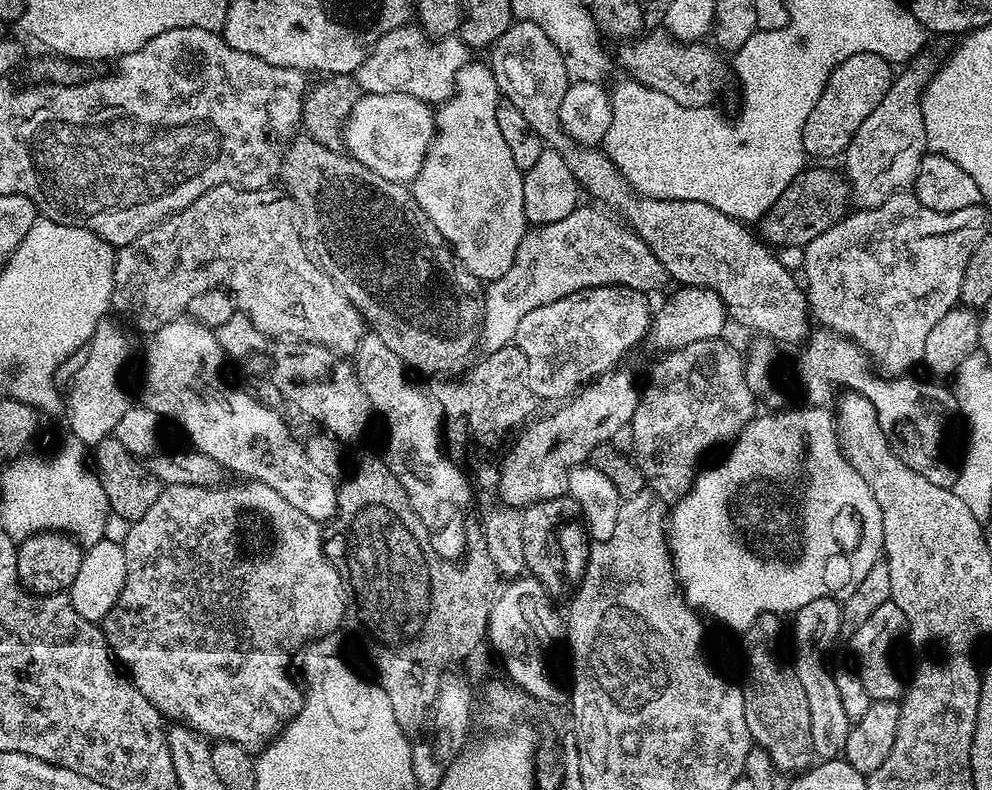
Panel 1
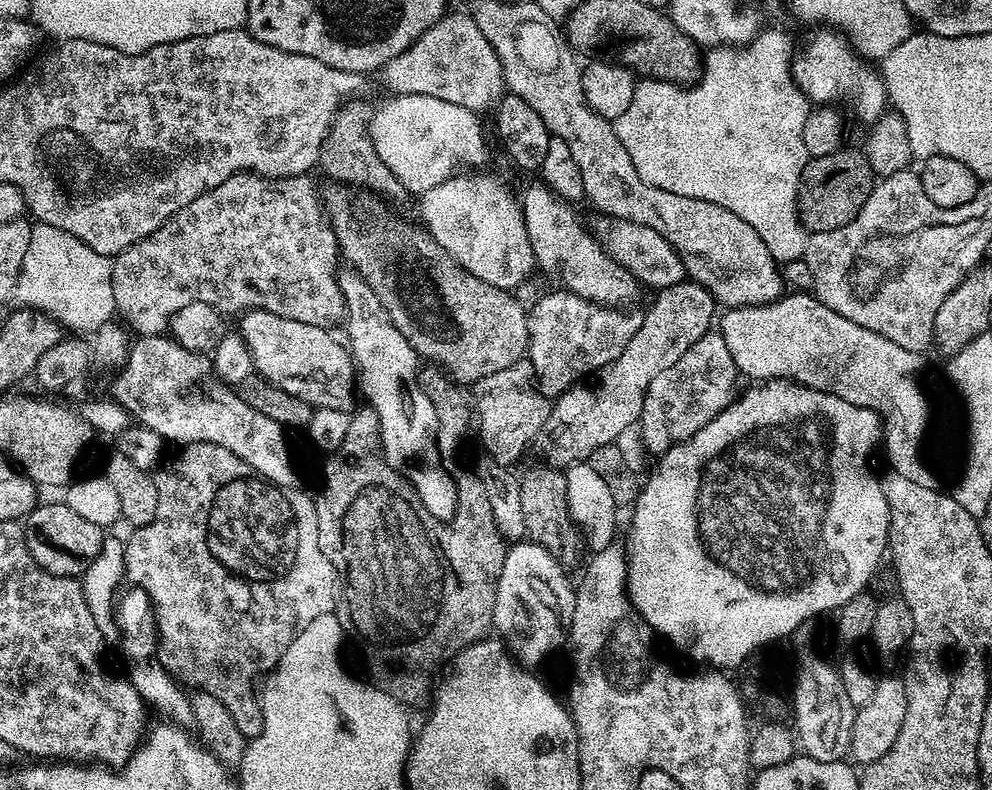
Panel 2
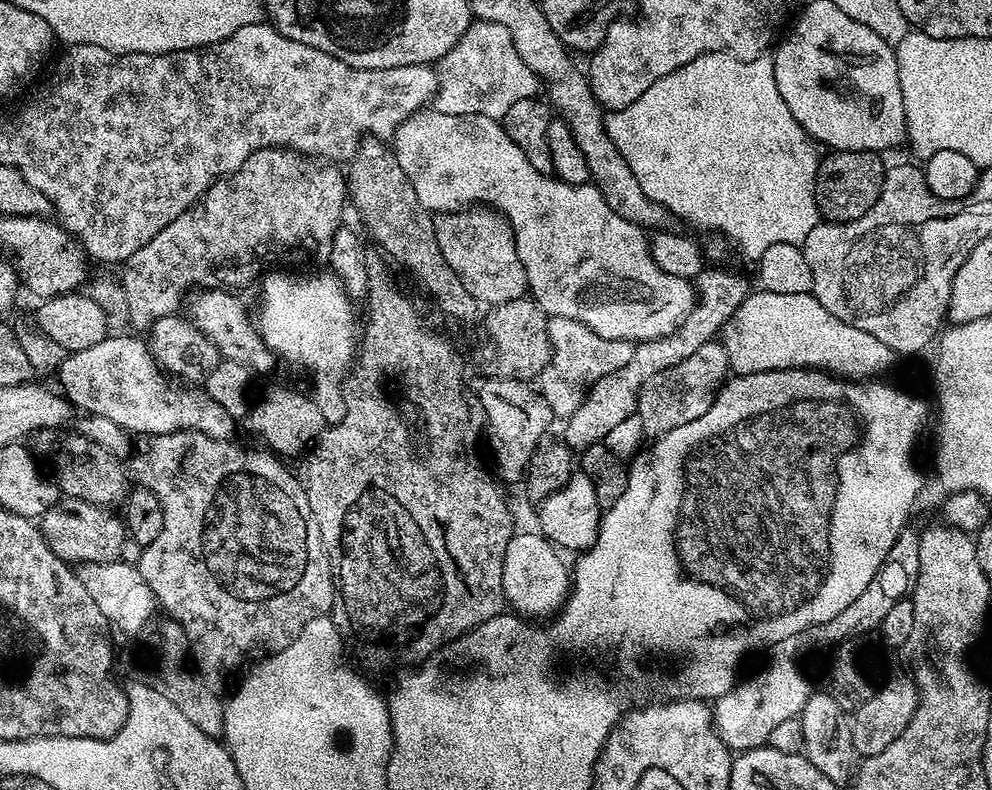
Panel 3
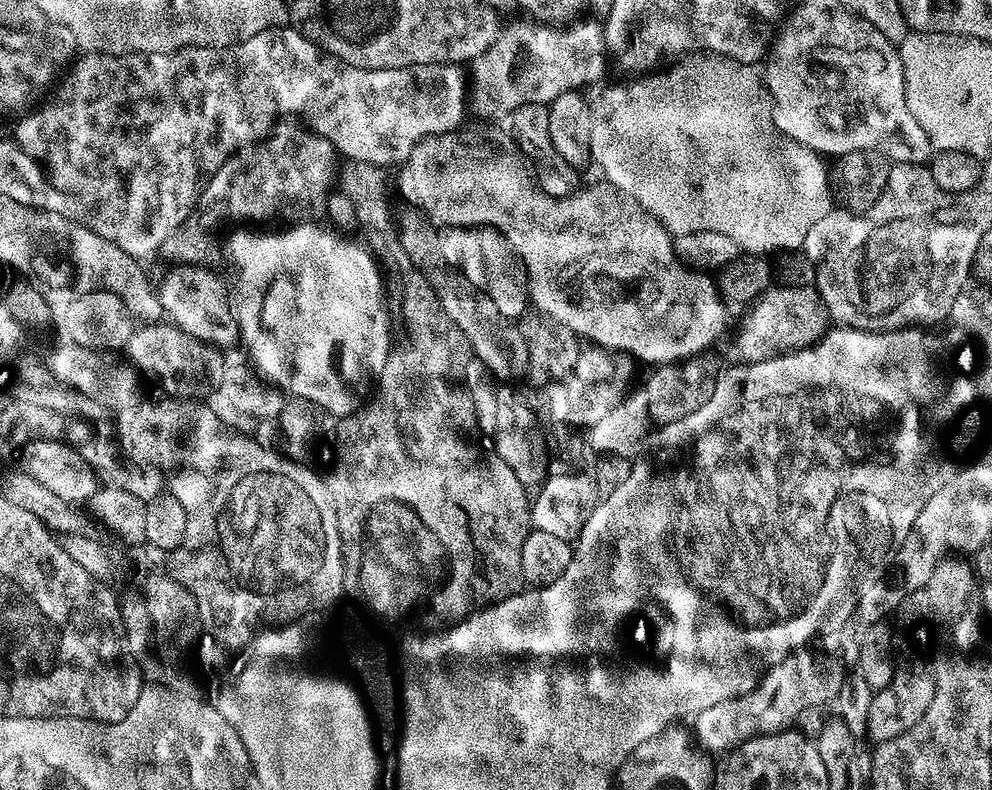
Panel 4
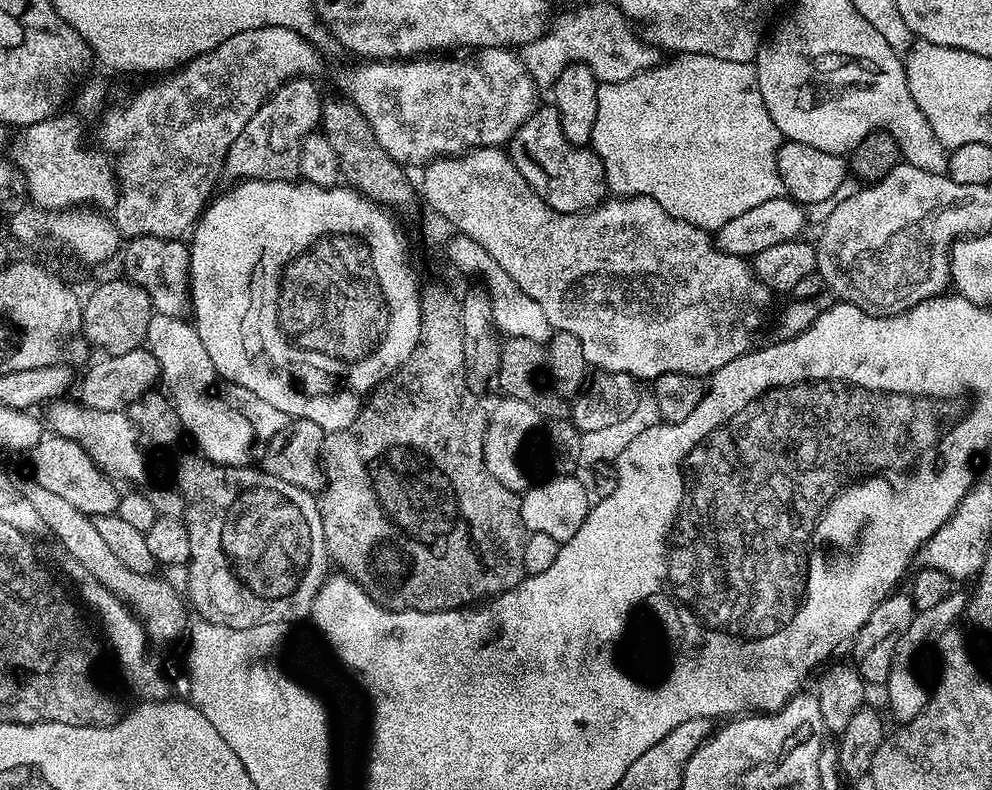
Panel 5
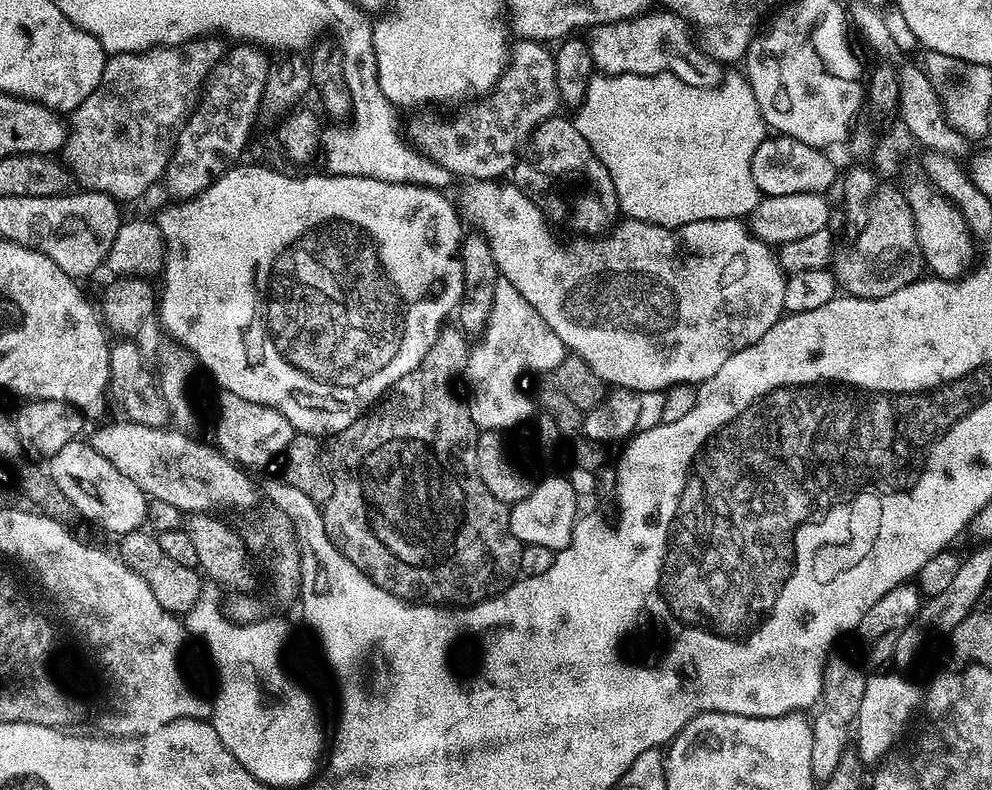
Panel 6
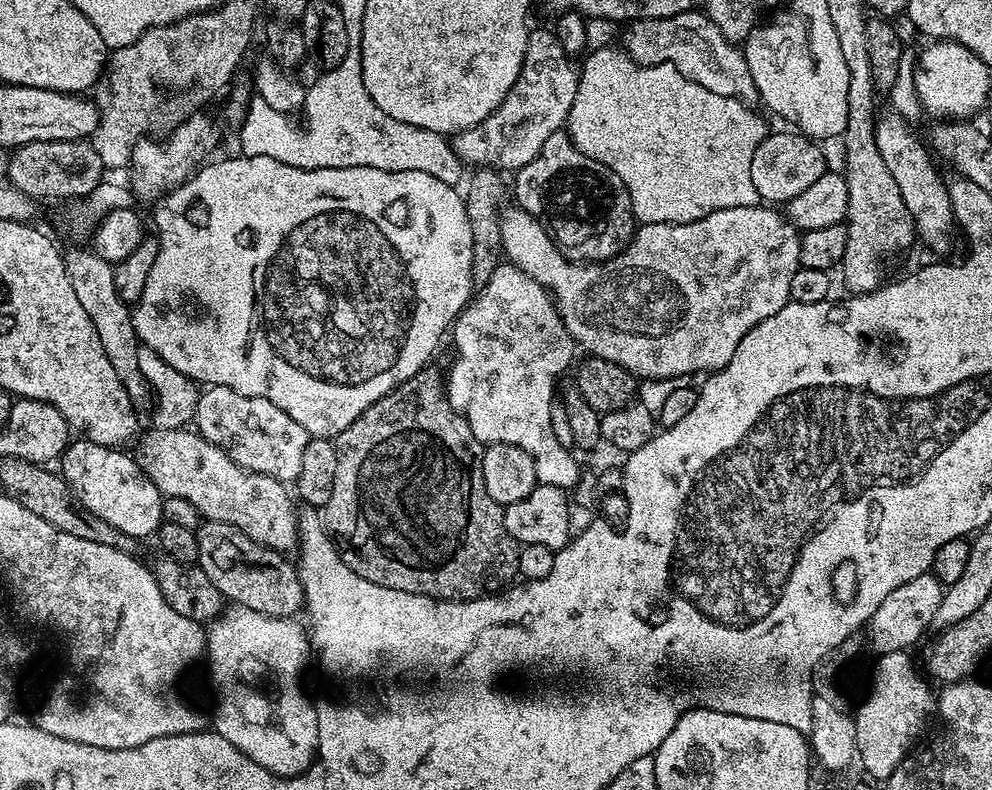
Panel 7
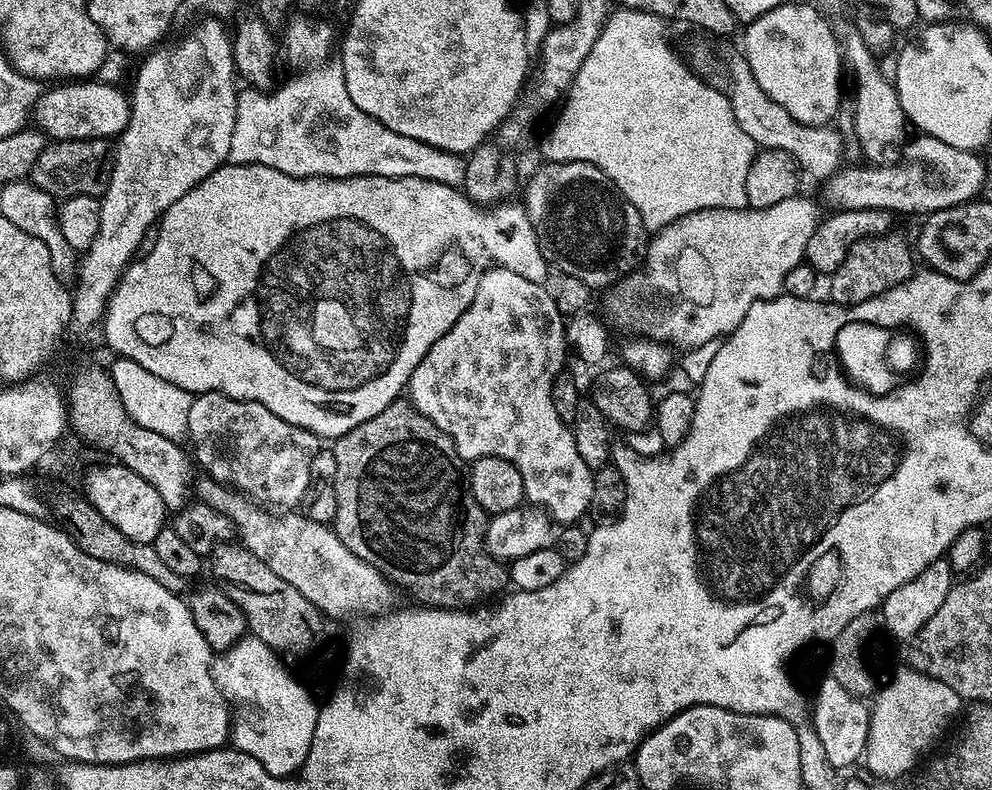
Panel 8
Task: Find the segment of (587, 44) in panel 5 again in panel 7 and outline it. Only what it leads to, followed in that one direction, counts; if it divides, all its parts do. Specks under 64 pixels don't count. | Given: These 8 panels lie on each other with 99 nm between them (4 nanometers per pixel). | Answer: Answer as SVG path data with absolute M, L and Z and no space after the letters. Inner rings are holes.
M693 10L674 14L674 18L634 20L624 32L622 50L634 62L642 66L672 64L690 82L706 86L714 94L733 96L735 100L752 106L758 97L754 78L750 78L750 66L746 66L743 51L733 41L727 40L722 30L703 11Z

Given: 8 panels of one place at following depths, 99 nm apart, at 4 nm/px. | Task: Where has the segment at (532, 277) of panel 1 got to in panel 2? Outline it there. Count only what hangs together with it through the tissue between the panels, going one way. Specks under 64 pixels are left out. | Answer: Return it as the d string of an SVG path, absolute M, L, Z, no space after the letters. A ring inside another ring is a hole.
M597 215L595 219L596 221L590 224L592 235L645 289L669 288L686 279L682 258L676 253L674 246L670 246L670 242L666 242L666 238L658 234L658 230L650 226L638 226L634 222L615 220L613 216Z

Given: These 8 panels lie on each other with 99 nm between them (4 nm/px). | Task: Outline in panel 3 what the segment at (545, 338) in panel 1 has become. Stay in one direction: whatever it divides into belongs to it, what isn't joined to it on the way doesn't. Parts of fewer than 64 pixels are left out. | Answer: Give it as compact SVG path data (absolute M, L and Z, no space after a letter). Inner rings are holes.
M553 316L548 322L552 362L544 369L538 384L542 395L548 401L553 413L567 418L572 409L577 408L586 389L598 378L626 366L632 357L633 341L611 340L595 333L590 326L574 318Z

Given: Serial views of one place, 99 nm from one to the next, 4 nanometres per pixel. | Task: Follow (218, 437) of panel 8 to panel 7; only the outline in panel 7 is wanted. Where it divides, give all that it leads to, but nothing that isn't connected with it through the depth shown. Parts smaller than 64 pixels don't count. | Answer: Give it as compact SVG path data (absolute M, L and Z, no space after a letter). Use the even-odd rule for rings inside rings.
M217 384L201 391L194 428L203 440L221 448L235 464L247 472L266 474L281 482L296 481L302 470L302 454L310 439L308 431L298 426L298 422L294 422L286 410L274 406L274 402L238 394Z

